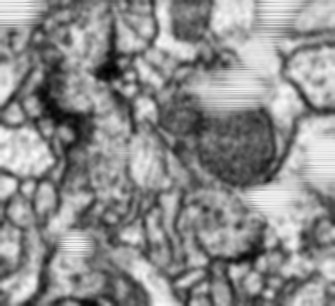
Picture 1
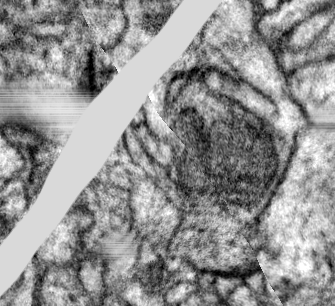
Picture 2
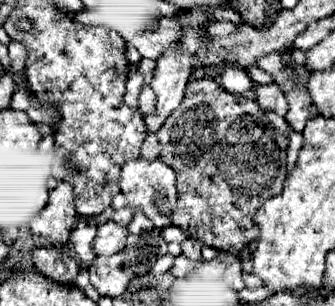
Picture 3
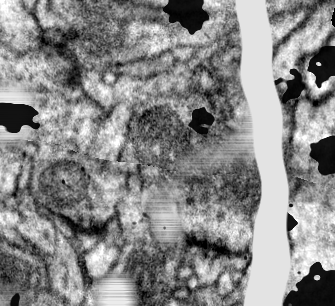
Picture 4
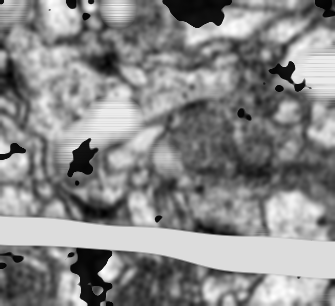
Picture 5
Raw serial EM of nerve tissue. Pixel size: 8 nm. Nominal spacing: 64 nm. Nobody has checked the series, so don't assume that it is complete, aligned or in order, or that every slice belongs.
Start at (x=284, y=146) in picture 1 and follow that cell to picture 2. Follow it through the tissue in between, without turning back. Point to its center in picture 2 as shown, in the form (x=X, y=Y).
(x=283, y=151)

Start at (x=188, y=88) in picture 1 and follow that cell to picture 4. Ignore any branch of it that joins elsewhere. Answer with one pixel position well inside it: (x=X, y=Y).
(x=181, y=153)

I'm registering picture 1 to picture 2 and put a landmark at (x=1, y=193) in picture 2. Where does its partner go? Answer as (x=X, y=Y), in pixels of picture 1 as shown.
(x=31, y=195)

